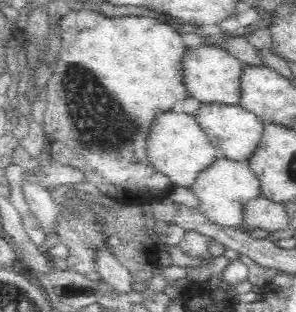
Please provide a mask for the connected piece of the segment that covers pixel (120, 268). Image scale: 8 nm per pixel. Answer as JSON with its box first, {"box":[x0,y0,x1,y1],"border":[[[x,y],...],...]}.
{"box":[97,251,134,295],"border":[[[100,251],[97,257],[98,273],[101,281],[109,285],[112,292],[131,295],[134,291],[134,280],[131,273],[109,251]]]}

